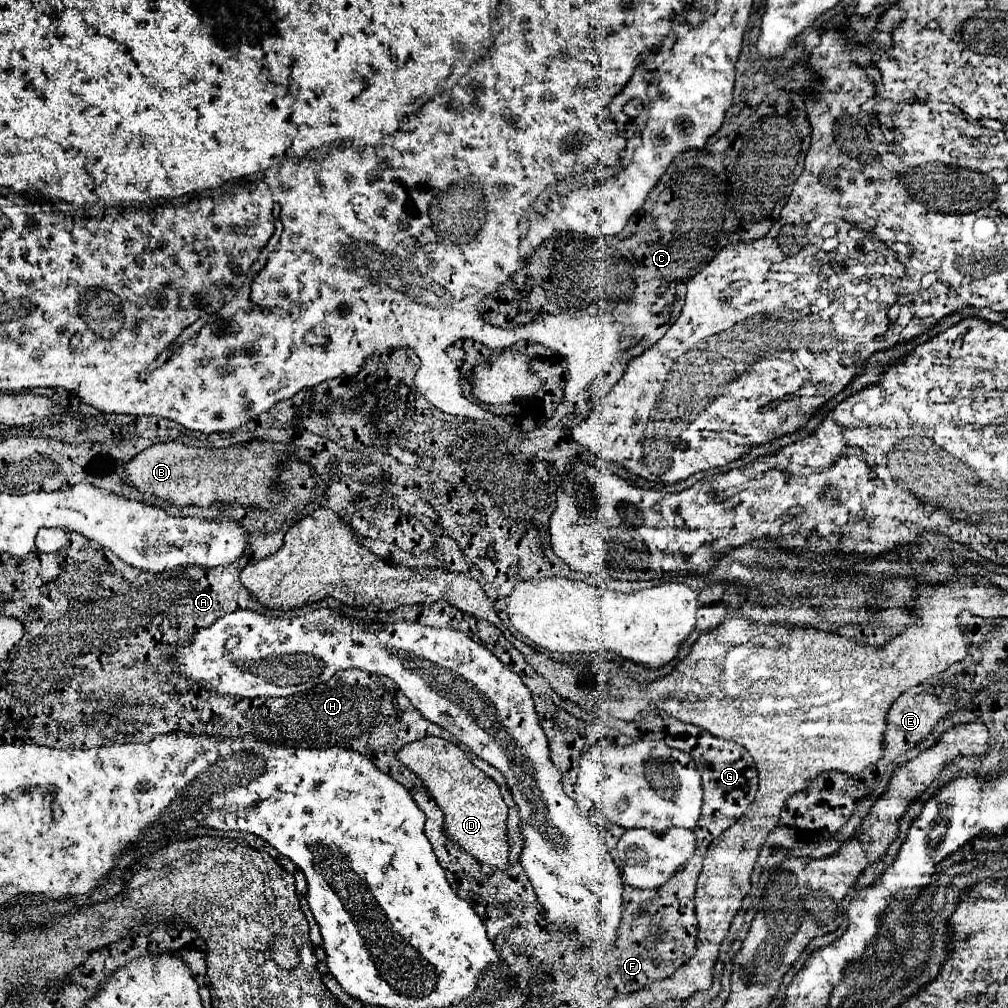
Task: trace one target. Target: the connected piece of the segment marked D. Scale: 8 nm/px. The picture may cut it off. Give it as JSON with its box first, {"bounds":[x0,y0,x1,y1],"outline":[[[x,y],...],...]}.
{"bounds":[397,747,507,875],"outline":[[[409,747],[397,751],[397,761],[413,771],[425,785],[427,793],[443,811],[443,835],[457,843],[465,853],[473,855],[481,865],[479,871],[491,875],[491,845],[507,843],[507,805],[499,793],[499,785],[479,771],[469,757],[457,747]]]}

